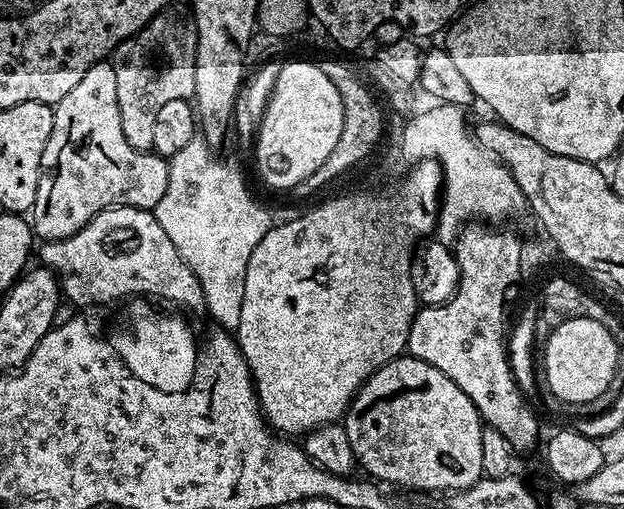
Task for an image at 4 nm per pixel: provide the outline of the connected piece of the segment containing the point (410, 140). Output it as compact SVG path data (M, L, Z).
M431 104L430 108L413 112L405 120L400 137L400 157L406 165L419 159L437 159L441 163L443 196L440 201L435 240L451 246L461 227L473 221L498 223L525 206L523 193L506 166L487 154L465 127L465 112L454 105Z

